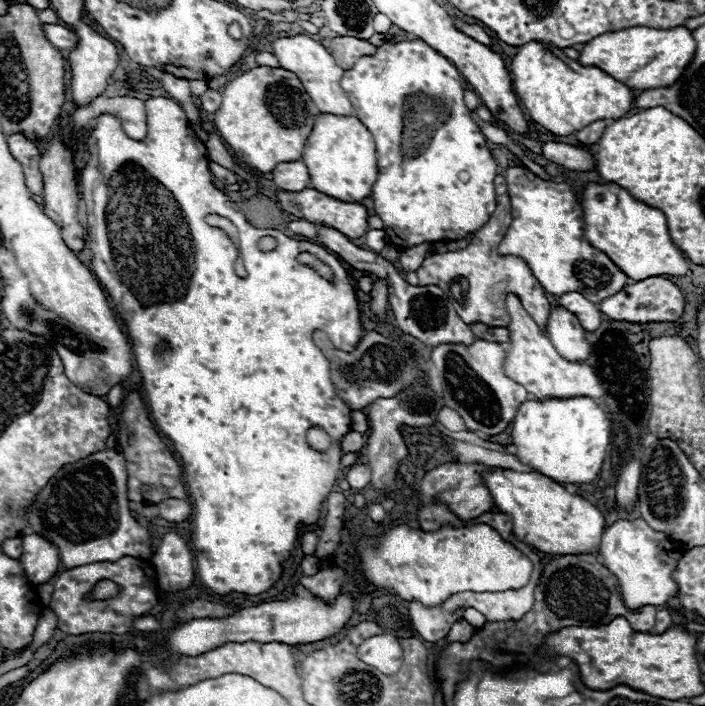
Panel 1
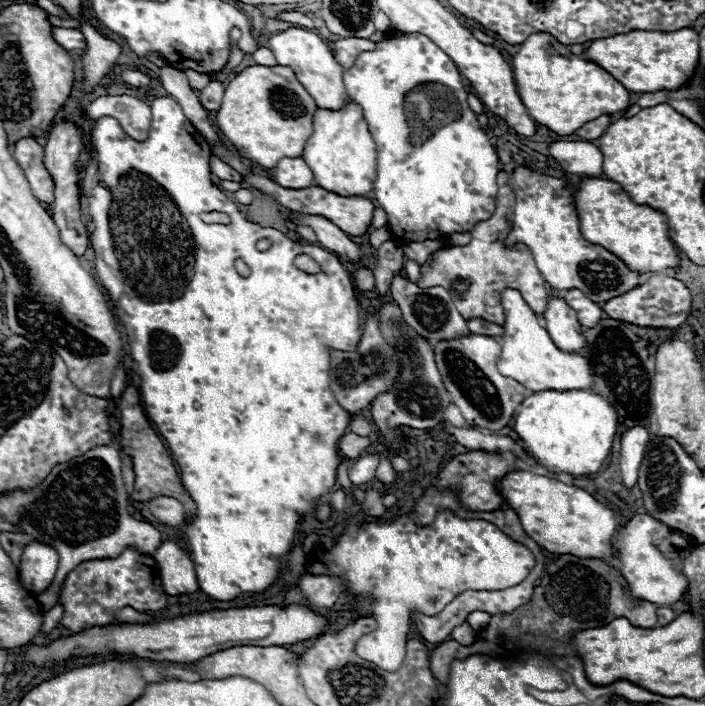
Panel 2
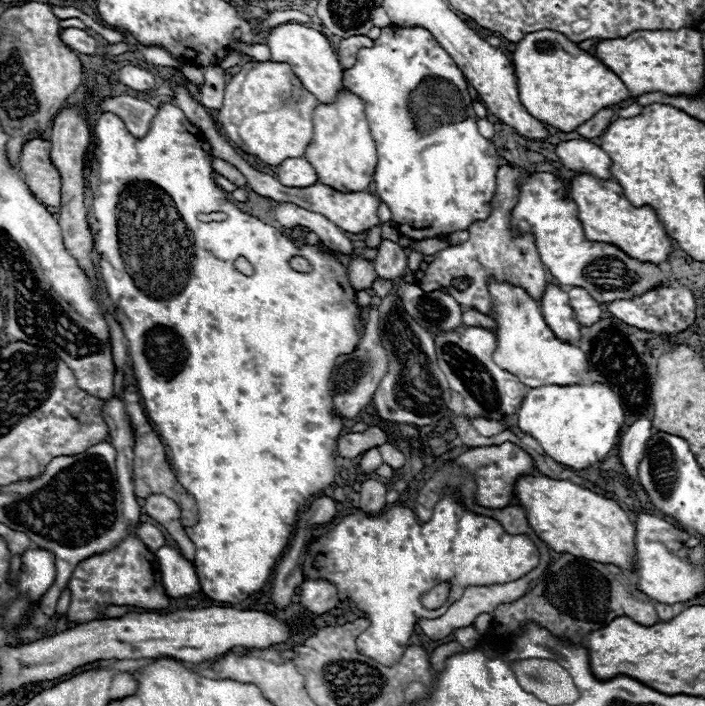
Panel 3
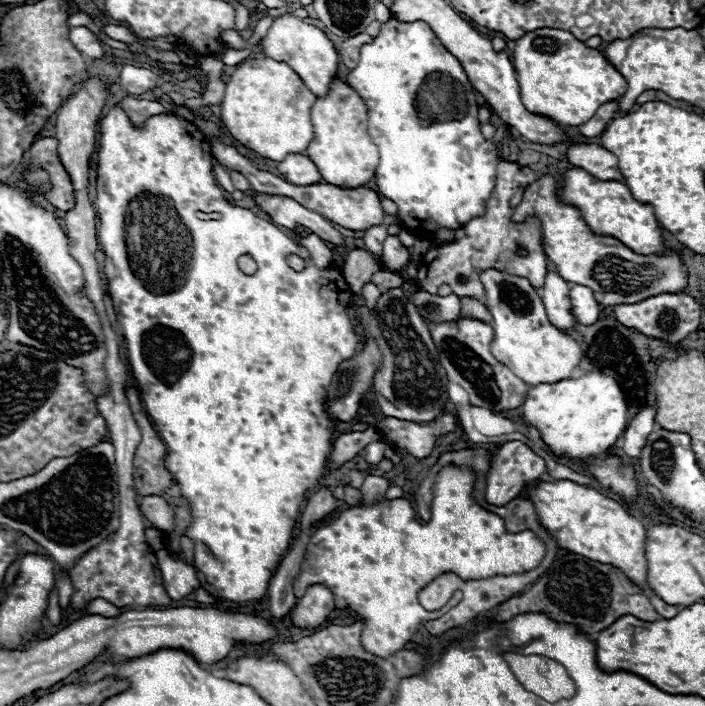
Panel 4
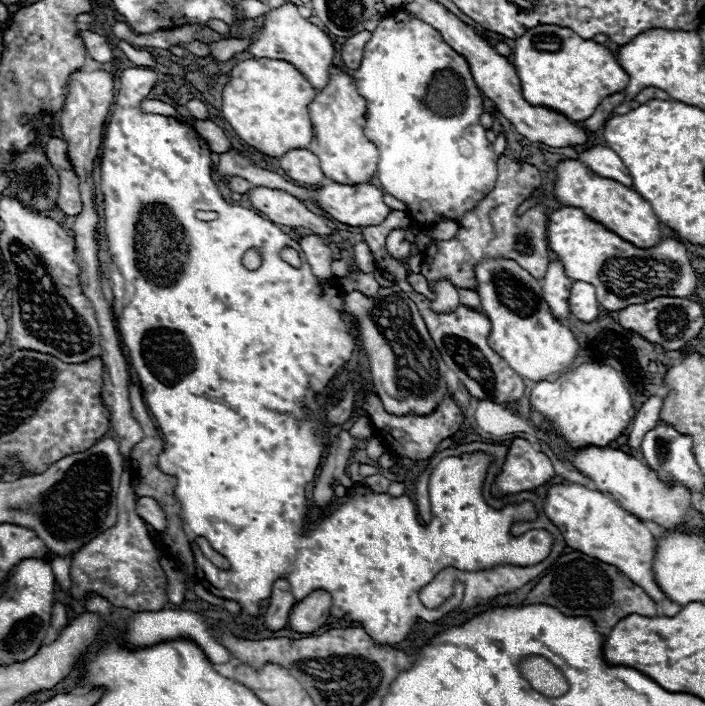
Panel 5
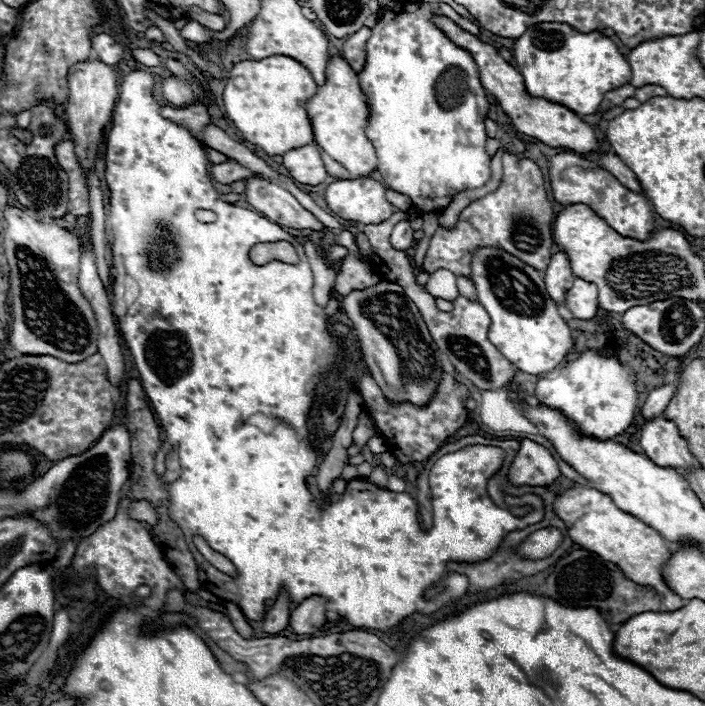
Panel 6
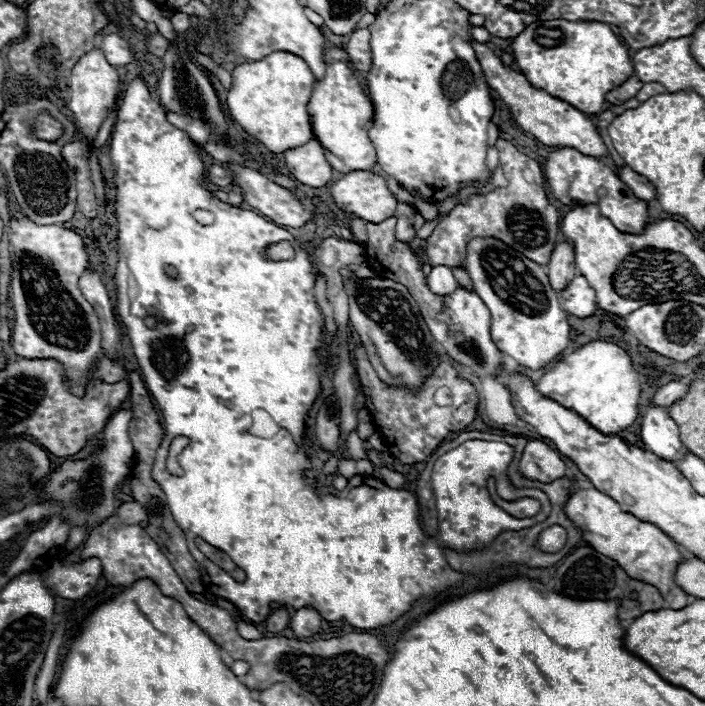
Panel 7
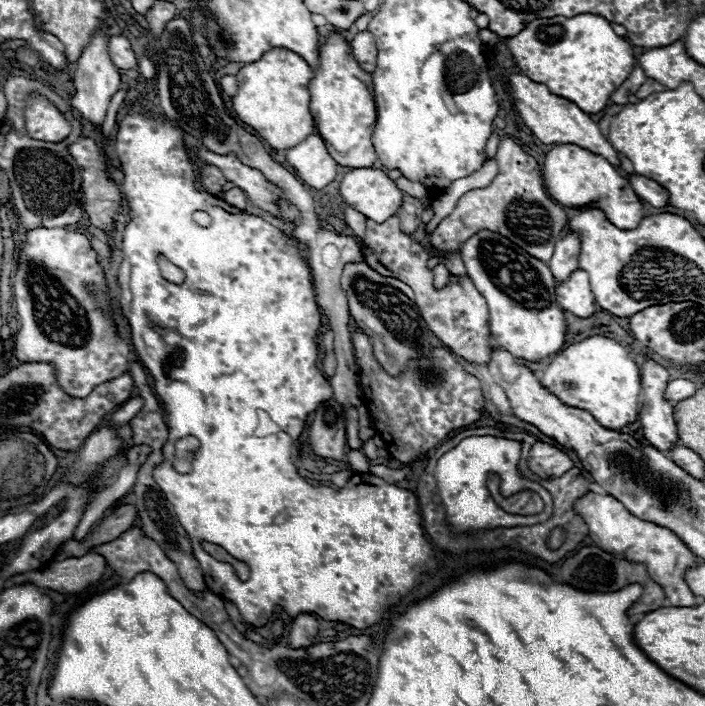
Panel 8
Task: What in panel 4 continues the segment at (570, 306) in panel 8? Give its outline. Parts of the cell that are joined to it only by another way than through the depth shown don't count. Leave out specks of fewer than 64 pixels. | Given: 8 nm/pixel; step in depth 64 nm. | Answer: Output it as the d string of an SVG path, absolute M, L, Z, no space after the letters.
M572 284L570 288L570 302L572 302L572 314L580 324L594 324L600 316L600 304L594 300L594 294L590 288Z

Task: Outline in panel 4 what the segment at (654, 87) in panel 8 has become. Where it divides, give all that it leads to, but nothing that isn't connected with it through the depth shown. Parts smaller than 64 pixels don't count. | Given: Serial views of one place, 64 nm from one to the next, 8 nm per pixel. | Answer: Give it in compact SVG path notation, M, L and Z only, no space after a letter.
M646 90L646 92L642 92L638 98L636 98L636 104L644 104L644 102L666 102L666 104L676 104L676 100L674 98L670 98L670 96L666 96L664 92L660 92L660 90Z

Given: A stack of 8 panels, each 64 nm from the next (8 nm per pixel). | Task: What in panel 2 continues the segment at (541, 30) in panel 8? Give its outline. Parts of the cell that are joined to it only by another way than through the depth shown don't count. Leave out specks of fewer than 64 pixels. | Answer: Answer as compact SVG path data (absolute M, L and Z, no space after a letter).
M532 34L512 56L512 72L518 96L532 120L560 136L576 132L602 114L622 114L632 104L632 94L604 68L568 52L548 34Z

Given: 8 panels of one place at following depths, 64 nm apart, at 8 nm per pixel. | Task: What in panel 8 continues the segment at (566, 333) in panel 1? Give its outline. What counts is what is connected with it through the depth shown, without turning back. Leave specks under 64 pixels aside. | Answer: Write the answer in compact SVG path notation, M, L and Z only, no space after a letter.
M572 232L556 242L548 268L558 284L568 280L568 276L578 270L578 254L580 254L580 240L576 240Z

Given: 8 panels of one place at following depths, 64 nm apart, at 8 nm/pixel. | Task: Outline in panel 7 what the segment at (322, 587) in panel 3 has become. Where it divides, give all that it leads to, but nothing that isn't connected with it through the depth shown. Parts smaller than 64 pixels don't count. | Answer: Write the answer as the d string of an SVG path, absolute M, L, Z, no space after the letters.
M304 606L300 610L296 610L290 618L290 628L296 636L302 636L302 638L310 638L312 634L316 634L320 630L320 624L322 624L322 616L316 608L312 606Z

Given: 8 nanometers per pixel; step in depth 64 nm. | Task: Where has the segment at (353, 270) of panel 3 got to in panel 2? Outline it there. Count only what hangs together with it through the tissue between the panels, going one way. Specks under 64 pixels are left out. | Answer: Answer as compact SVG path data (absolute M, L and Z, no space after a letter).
M362 266L362 268L354 274L354 284L356 284L356 288L362 290L362 292L374 290L374 274L372 274L372 270Z

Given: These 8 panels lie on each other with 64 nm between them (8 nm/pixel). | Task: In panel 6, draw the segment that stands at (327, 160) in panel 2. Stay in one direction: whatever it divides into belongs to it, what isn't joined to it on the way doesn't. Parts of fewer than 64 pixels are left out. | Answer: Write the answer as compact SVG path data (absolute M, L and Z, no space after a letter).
M330 58L326 68L326 84L318 88L316 96L312 96L312 100L306 104L306 110L314 130L314 144L334 160L324 162L328 176L336 180L354 180L370 176L376 170L378 156L364 132L368 126L368 102L360 92L358 74L344 58Z

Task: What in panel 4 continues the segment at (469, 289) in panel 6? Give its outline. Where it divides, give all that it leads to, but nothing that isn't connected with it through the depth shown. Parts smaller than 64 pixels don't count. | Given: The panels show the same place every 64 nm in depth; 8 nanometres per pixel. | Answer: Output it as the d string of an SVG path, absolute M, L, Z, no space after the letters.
M462 298L462 314L464 314L466 318L474 318L474 320L480 320L480 322L492 324L492 316L490 316L490 312L488 312L478 300Z

